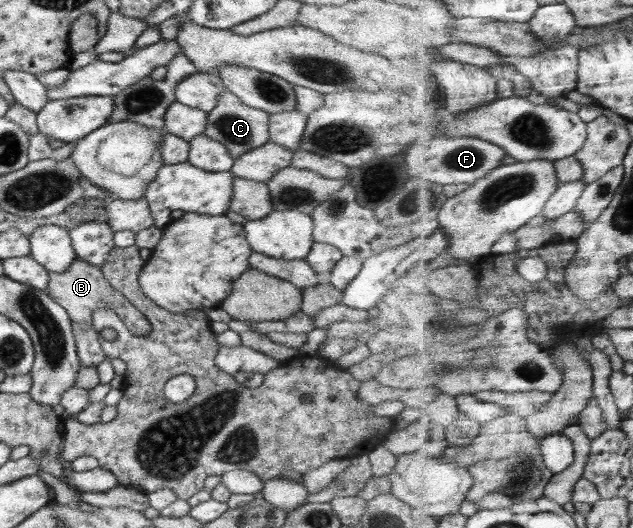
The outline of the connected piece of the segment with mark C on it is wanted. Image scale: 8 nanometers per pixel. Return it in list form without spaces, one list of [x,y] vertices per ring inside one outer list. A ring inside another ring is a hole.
[[[224,90],[218,94],[218,102],[207,113],[208,122],[204,128],[204,135],[224,144],[228,153],[236,160],[242,152],[256,149],[269,141],[269,130],[267,122],[270,114],[264,110],[256,109],[242,103],[239,97],[232,92]]]

